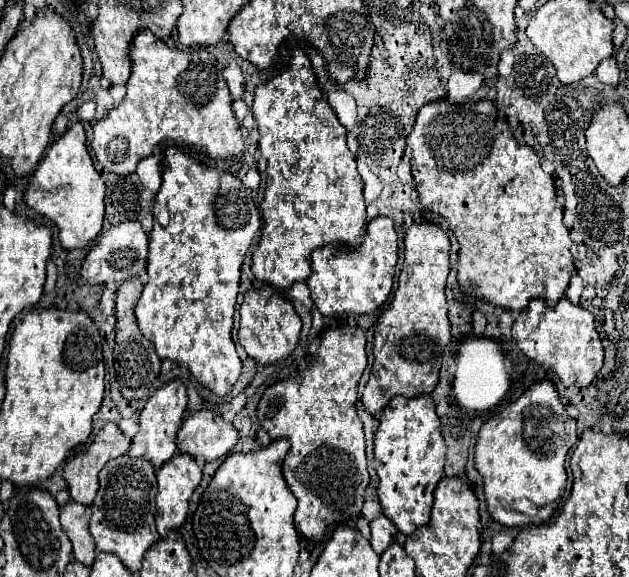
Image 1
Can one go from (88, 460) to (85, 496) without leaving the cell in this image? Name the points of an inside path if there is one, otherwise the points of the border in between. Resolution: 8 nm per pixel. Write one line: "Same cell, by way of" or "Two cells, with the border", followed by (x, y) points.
Same cell, by way of (82, 478)

